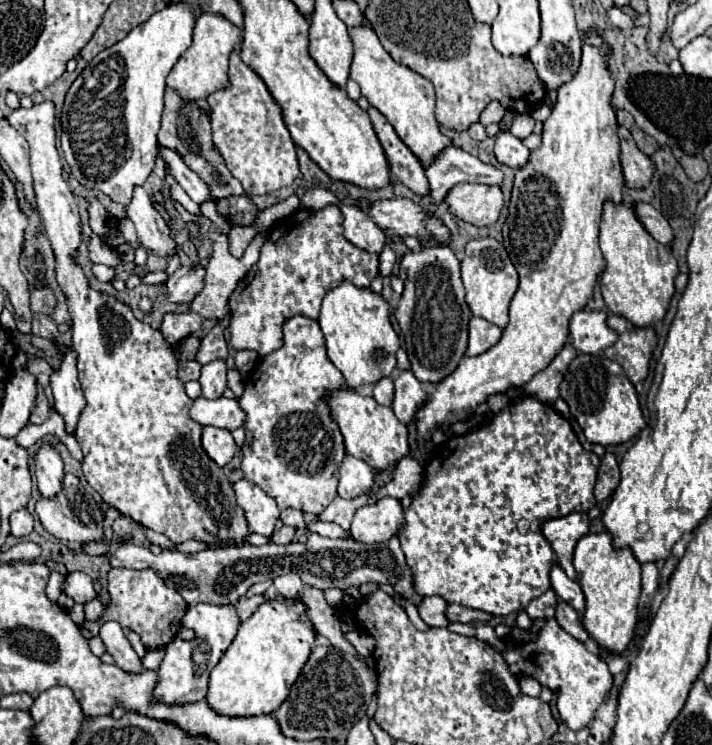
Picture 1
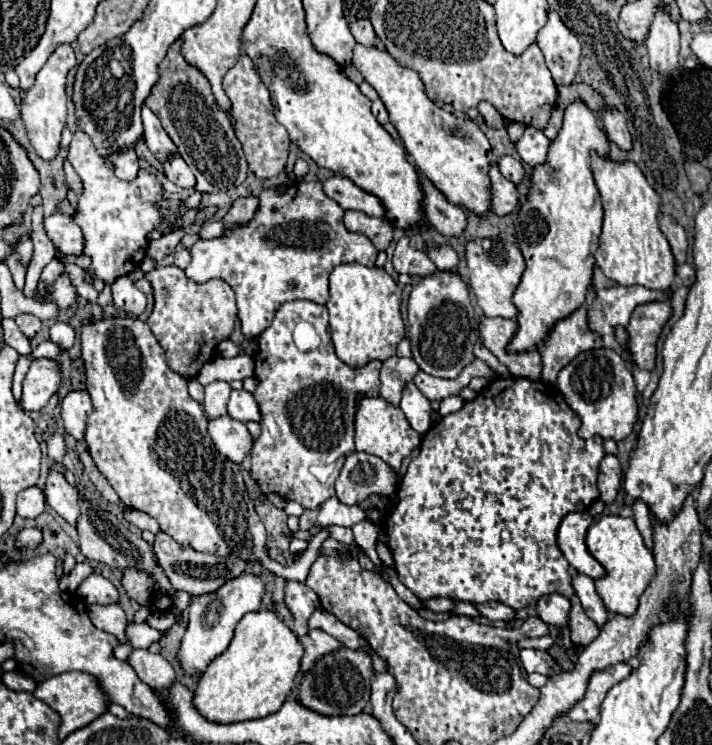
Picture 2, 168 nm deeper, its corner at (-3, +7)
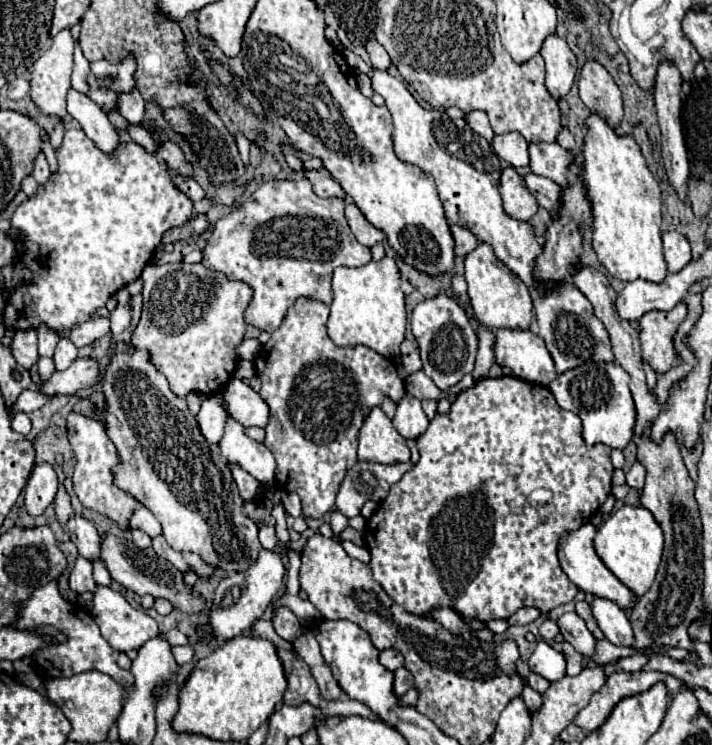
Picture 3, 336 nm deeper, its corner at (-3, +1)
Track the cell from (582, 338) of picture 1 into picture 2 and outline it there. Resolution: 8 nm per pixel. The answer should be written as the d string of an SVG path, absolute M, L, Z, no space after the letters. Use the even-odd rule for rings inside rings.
M640 284L636 286L612 286L606 290L598 290L594 294L594 302L590 308L590 328L604 334L614 334L614 326L622 324L626 326L630 320L630 314L638 304L656 302L656 300L668 300L670 290L650 290Z

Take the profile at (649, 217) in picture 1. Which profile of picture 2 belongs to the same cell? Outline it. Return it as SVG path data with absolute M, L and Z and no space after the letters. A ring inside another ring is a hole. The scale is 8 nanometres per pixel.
M660 216L658 224L660 224L660 230L664 232L664 236L670 242L676 264L684 264L686 262L686 252L688 252L688 238L686 238L684 228L670 216Z

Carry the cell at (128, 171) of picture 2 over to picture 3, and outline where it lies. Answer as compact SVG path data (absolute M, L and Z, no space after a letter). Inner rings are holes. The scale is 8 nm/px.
M76 90L68 92L68 114L80 122L84 134L106 154L114 154L120 136L108 116L86 96Z

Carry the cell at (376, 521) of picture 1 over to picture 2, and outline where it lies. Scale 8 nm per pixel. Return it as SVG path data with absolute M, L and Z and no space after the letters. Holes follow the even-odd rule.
M380 396L376 398L362 398L358 402L358 412L356 412L356 450L366 452L366 454L374 454L378 458L382 458L384 462L388 462L394 470L400 468L400 462L410 456L410 452L414 448L420 446L422 436L418 432L414 432L414 428L410 428L410 424L406 422L402 410L398 406L388 404L386 400L382 400Z

